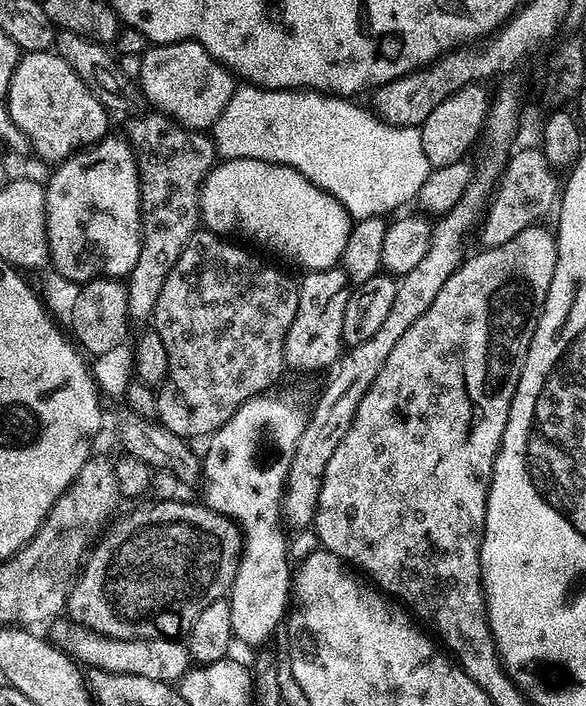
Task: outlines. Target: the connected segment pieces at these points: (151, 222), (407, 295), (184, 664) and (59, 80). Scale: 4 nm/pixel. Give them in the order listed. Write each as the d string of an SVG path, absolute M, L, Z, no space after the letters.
M163 114L151 115L134 117L126 131L128 145L140 171L140 249L138 262L134 262L134 270L126 278L128 312L133 321L147 321L151 317L158 294L162 294L162 282L166 282L170 270L174 270L174 262L178 262L178 254L182 254L186 242L198 230L200 185L218 160L216 143L207 131L181 128Z
M488 160L484 169L477 171L472 180L466 186L462 198L450 211L445 212L432 224L432 237L430 246L423 255L418 266L410 270L404 276L396 280L393 305L390 306L389 315L378 331L366 338L365 342L351 345L332 365L327 373L328 380L316 402L309 411L306 429L295 447L294 458L291 459L290 474L287 475L287 486L284 490L282 512L285 519L299 530L309 527L315 519L318 494L321 492L322 475L326 470L326 462L330 460L339 442L345 437L346 430L350 428L358 405L365 397L370 383L382 370L382 365L390 352L394 350L398 339L402 338L406 330L410 328L430 308L434 298L438 298L438 290L446 286L446 278L454 274L462 263L464 252L464 239L468 231L477 227L482 213L494 191L494 185L501 171L501 161Z
M57 618L51 621L51 628L52 643L75 661L81 662L83 665L88 664L87 666L91 669L101 668L107 672L138 674L142 678L176 682L187 674L193 663L192 655L188 653L187 643L181 642L179 639L168 640L164 636L159 636L153 640L119 640L92 632L68 618Z
M54 50L21 55L18 66L14 66L14 74L10 74L6 107L8 119L26 137L28 148L49 160L52 166L73 152L95 144L109 131L109 109Z

